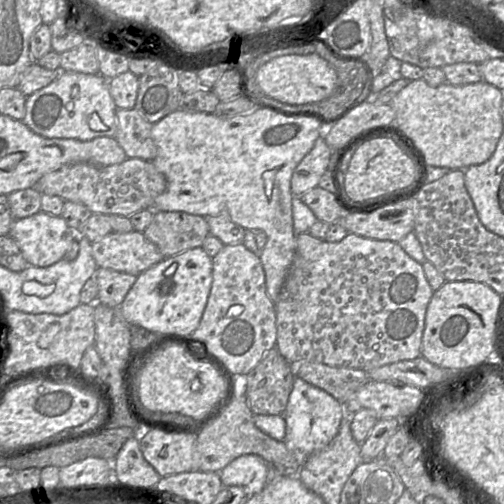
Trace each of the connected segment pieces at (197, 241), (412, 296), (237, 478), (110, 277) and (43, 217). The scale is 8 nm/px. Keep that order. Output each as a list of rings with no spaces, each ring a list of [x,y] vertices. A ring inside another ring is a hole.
[[[158,211],[154,213],[144,235],[166,257],[201,247],[210,235],[206,219],[185,212]]]
[[[309,233],[297,235],[294,259],[279,298],[275,303],[277,328],[276,348],[289,363],[307,360],[329,366],[341,366],[362,370],[371,370],[386,364],[415,359],[421,355],[426,311],[433,292],[424,273],[422,264],[410,257],[398,242],[369,239],[353,233],[348,233],[339,242],[327,242],[324,239],[315,238]]]
[[[244,454],[219,472],[224,487],[247,486],[254,478],[265,478],[269,463],[256,454]]]
[[[98,267],[94,277],[99,288],[97,302],[111,308],[121,305],[137,279],[135,275],[101,267]]]
[[[39,211],[22,219],[14,219],[9,236],[20,248],[29,266],[47,267],[64,258],[77,233],[62,216]]]

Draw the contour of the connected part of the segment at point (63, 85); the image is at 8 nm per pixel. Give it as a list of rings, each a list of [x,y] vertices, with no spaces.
[[[62,71],[50,84],[26,97],[26,113],[22,121],[45,138],[89,141],[96,137],[115,137],[116,110],[108,79],[99,73]]]

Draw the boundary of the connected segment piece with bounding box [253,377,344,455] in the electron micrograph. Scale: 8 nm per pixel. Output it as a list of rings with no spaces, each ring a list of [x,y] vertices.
[[[294,378],[286,410],[283,415],[253,415],[253,422],[271,438],[284,441],[288,448],[298,448],[306,455],[328,445],[339,431],[344,417],[344,405],[326,391]]]

